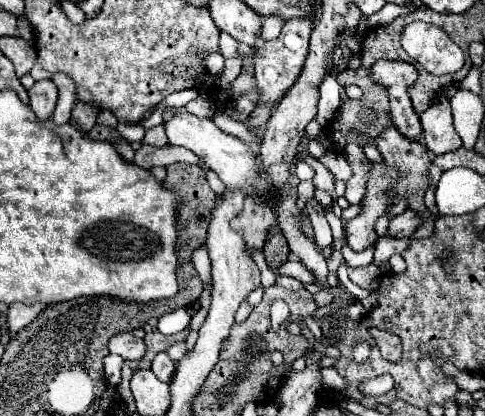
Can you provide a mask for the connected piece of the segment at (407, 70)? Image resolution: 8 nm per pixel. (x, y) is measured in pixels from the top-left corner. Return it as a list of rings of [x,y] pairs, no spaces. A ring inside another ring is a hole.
[[[376,61],[370,69],[370,79],[388,91],[390,113],[396,129],[406,139],[418,141],[422,125],[410,103],[410,87],[414,87],[414,81],[418,79],[414,65],[406,61]]]

